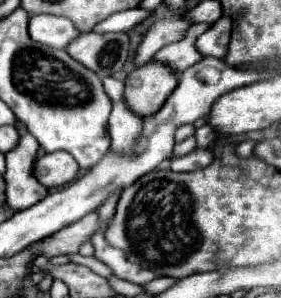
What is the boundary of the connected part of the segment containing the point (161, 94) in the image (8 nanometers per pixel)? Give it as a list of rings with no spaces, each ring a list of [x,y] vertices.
[[[149,61],[129,73],[125,81],[125,103],[139,117],[149,117],[161,109],[165,97],[177,87],[177,75],[169,67]]]

